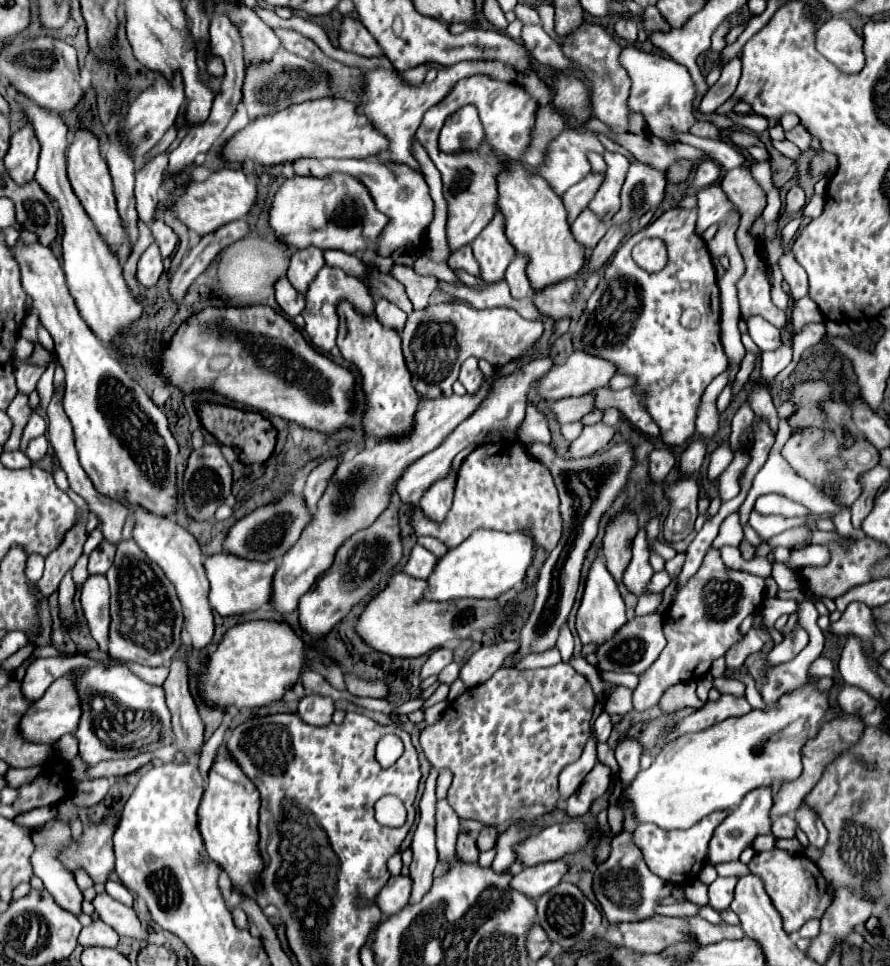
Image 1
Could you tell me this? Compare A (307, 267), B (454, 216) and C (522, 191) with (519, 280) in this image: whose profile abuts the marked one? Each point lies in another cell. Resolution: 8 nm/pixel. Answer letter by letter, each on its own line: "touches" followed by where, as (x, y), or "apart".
A: apart
B: apart
C: touches (525, 269)

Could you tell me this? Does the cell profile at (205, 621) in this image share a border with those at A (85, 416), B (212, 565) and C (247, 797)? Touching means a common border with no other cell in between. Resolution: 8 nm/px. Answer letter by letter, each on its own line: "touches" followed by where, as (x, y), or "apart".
A: touches (150, 513)
B: touches (208, 585)
C: apart

